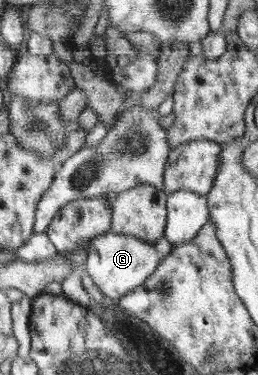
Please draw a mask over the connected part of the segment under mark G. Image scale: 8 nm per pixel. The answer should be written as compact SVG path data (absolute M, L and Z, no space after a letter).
M109 232L92 240L88 249L86 271L97 283L99 289L115 302L126 294L134 291L138 286L144 285L148 278L157 270L165 258L172 254L174 244L163 237L160 241L148 243L135 235L117 234Z

